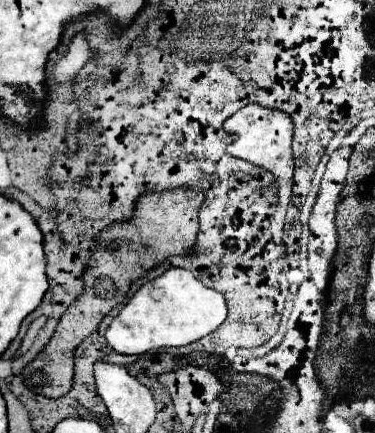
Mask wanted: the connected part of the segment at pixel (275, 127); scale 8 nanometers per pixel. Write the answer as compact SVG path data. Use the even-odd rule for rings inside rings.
M247 105L239 109L233 117L229 117L223 125L223 129L233 135L233 141L227 145L227 153L239 159L245 159L253 165L263 167L265 171L273 173L279 185L279 199L285 207L291 197L291 185L293 185L293 121L287 113L265 109L261 105Z

